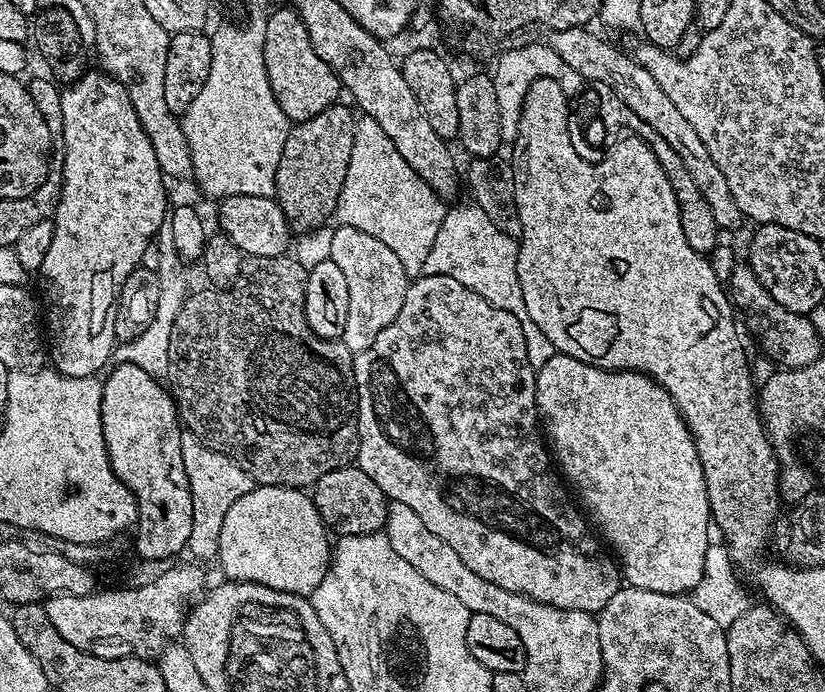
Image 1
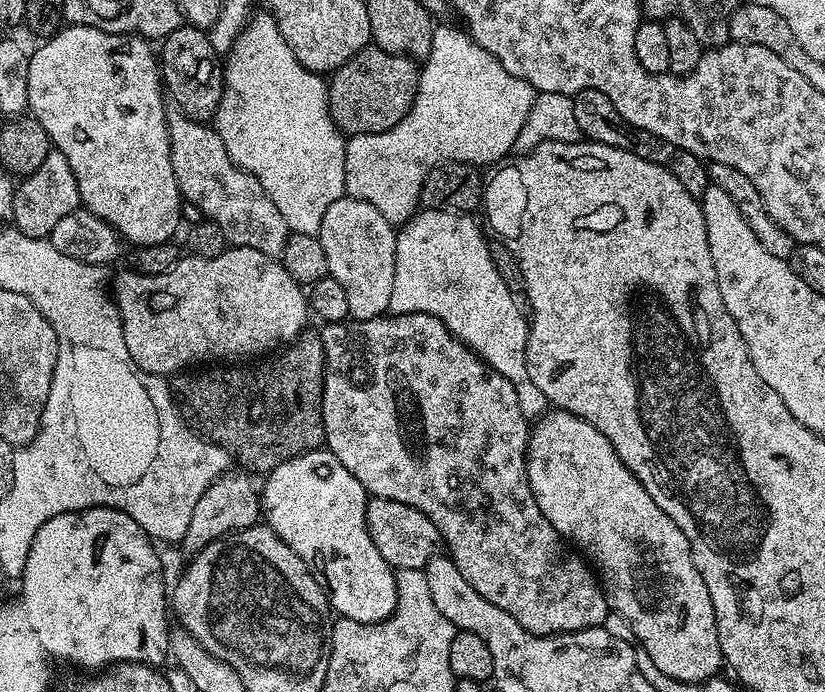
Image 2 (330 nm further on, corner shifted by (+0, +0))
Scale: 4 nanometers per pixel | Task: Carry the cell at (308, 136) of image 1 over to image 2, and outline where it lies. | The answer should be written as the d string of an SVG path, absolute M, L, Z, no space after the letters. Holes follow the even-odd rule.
M375 46L364 48L327 81L329 112L340 131L348 136L385 132L410 110L420 85L421 65L410 56L390 54Z

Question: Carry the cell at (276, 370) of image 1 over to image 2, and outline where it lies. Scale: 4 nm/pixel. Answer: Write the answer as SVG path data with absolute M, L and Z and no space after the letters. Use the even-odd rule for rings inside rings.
M297 330L286 340L245 352L242 358L246 361L240 366L212 366L209 372L192 370L171 377L170 395L184 423L211 444L226 450L235 463L237 460L241 464L237 464L241 469L252 474L273 472L282 462L317 451L324 444L325 352L319 335L311 330Z

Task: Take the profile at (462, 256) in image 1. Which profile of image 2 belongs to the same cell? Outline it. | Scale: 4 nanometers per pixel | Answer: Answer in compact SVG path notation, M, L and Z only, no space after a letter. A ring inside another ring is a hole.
M424 208L423 210L417 211L416 215L411 216L409 220L405 224L399 225L397 234L396 234L396 269L394 270L394 294L390 294L390 306L388 307L388 312L393 316L397 316L398 314L414 314L417 312L418 314L430 314L434 318L438 318L445 324L450 331L455 334L458 339L460 339L465 346L472 349L473 352L476 353L477 356L480 357L484 363L490 365L493 370L502 374L505 378L509 380L511 384L516 388L516 393L518 394L518 402L522 406L522 414L529 418L539 418L544 415L545 412L549 411L550 405L548 399L546 398L546 394L542 394L542 390L538 390L538 386L534 386L534 382L530 382L530 374L526 370L526 342L528 341L528 326L529 321L526 319L525 309L518 302L514 302L514 298L510 294L510 290L506 290L506 282L502 282L502 274L498 274L498 266L494 266L494 262L490 258L490 250L488 249L488 240L486 239L485 233L482 231L480 233L480 228L478 225L472 221L473 217L471 215L465 214L463 212L447 212L446 210L434 210L433 208Z

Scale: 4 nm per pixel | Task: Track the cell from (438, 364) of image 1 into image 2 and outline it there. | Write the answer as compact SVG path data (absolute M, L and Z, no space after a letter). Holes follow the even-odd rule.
M385 314L372 320L353 320L351 318L338 324L324 324L318 335L325 352L324 366L324 444L327 451L334 453L338 462L362 482L369 497L377 496L394 502L402 502L406 506L414 506L438 530L447 555L462 570L462 578L486 598L486 602L494 602L498 610L506 610L514 622L518 622L527 632L535 636L560 636L564 632L581 632L587 628L599 628L608 617L608 600L604 597L604 589L593 569L586 563L579 551L573 550L563 536L546 522L546 514L538 510L538 502L534 502L534 494L528 481L528 438L530 420L522 414L522 406L518 402L516 388L502 374L484 363L472 349L468 348L438 318L430 314Z

